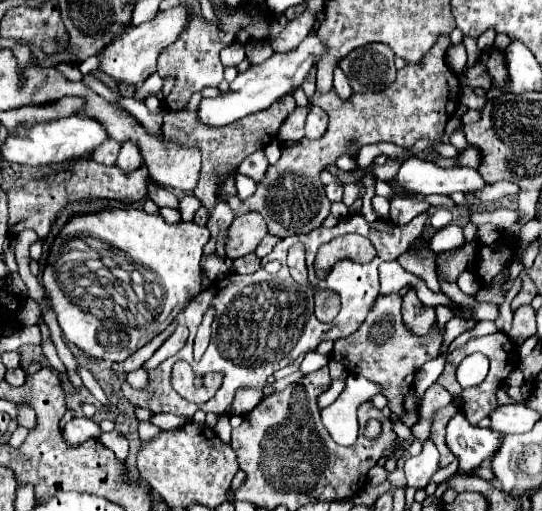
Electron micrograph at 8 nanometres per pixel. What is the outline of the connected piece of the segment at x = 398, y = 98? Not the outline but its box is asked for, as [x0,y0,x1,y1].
[229,37,459,237]

